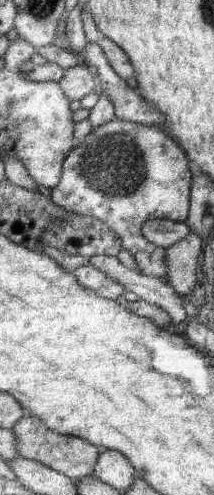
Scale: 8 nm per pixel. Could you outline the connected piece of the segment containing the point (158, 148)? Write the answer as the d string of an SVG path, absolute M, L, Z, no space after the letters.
M112 119L104 125L91 128L81 144L70 151L62 163L62 175L56 186L46 194L58 207L76 215L94 216L117 232L126 251L134 257L140 274L152 275L167 283L165 249L148 242L140 233L140 227L148 219L164 218L185 223L188 217L188 191L192 185L190 161L184 149L167 132L156 125L142 125L124 119Z

